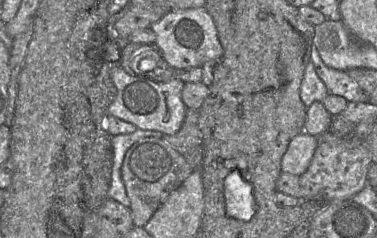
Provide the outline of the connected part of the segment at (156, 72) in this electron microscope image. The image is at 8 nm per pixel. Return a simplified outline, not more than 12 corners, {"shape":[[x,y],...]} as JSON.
{"shape":[[127,42],[121,66],[157,82],[175,69],[156,44]]}

